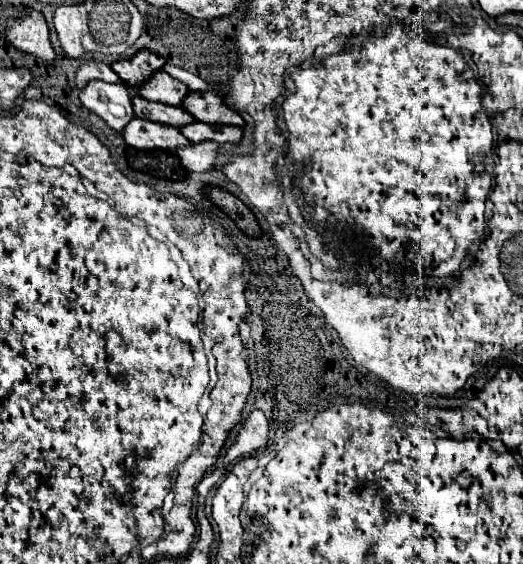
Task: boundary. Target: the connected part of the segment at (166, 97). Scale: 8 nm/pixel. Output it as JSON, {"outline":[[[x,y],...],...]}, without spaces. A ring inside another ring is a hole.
{"outline":[[[153,72],[153,76],[145,84],[141,84],[141,88],[135,88],[137,96],[171,106],[181,106],[187,92],[189,88],[179,80],[171,78],[167,72]]]}

